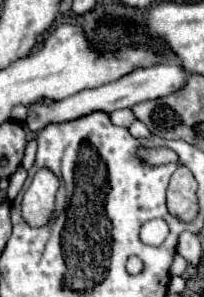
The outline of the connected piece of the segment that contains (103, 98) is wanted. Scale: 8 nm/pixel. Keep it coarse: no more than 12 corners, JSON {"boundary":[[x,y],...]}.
{"boundary":[[178,62],[28,108],[32,132],[92,112],[168,96],[186,84]]}

